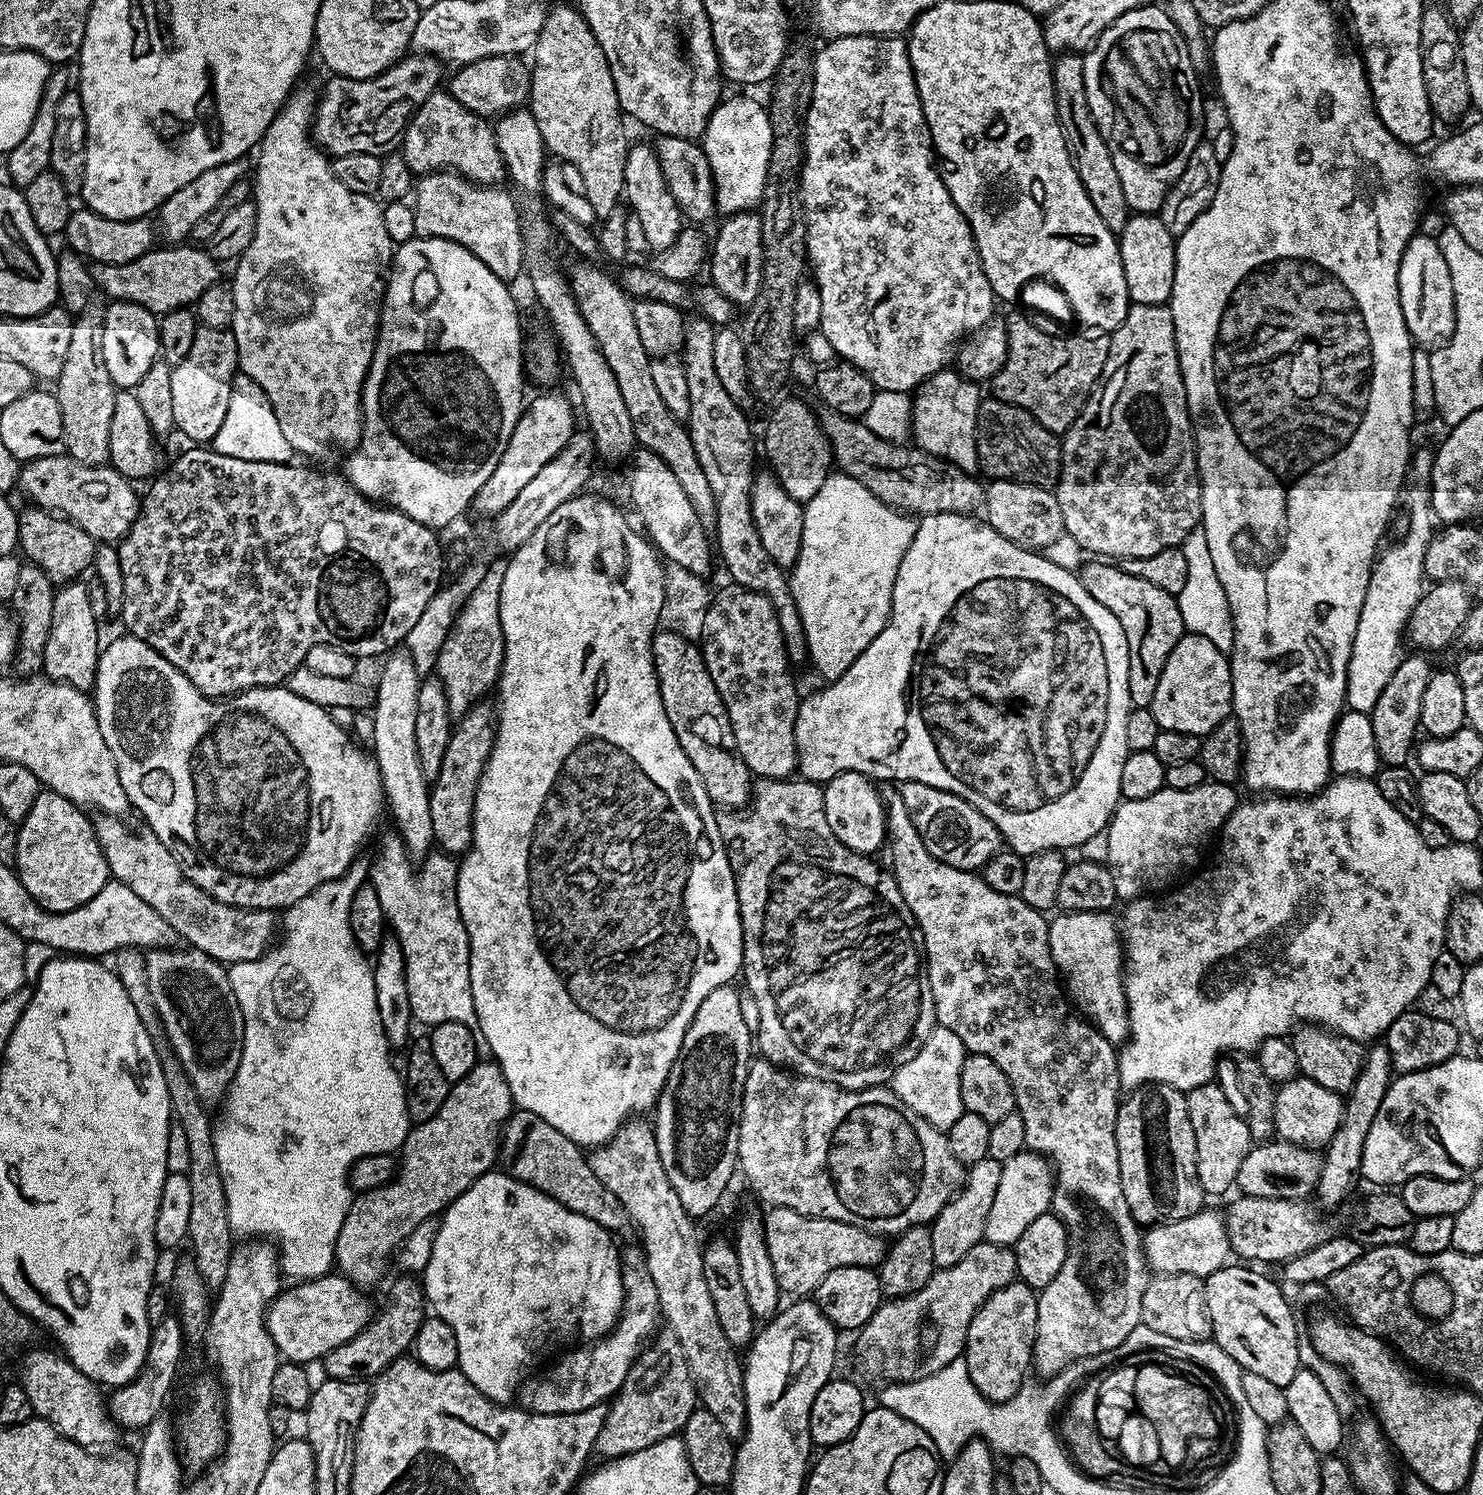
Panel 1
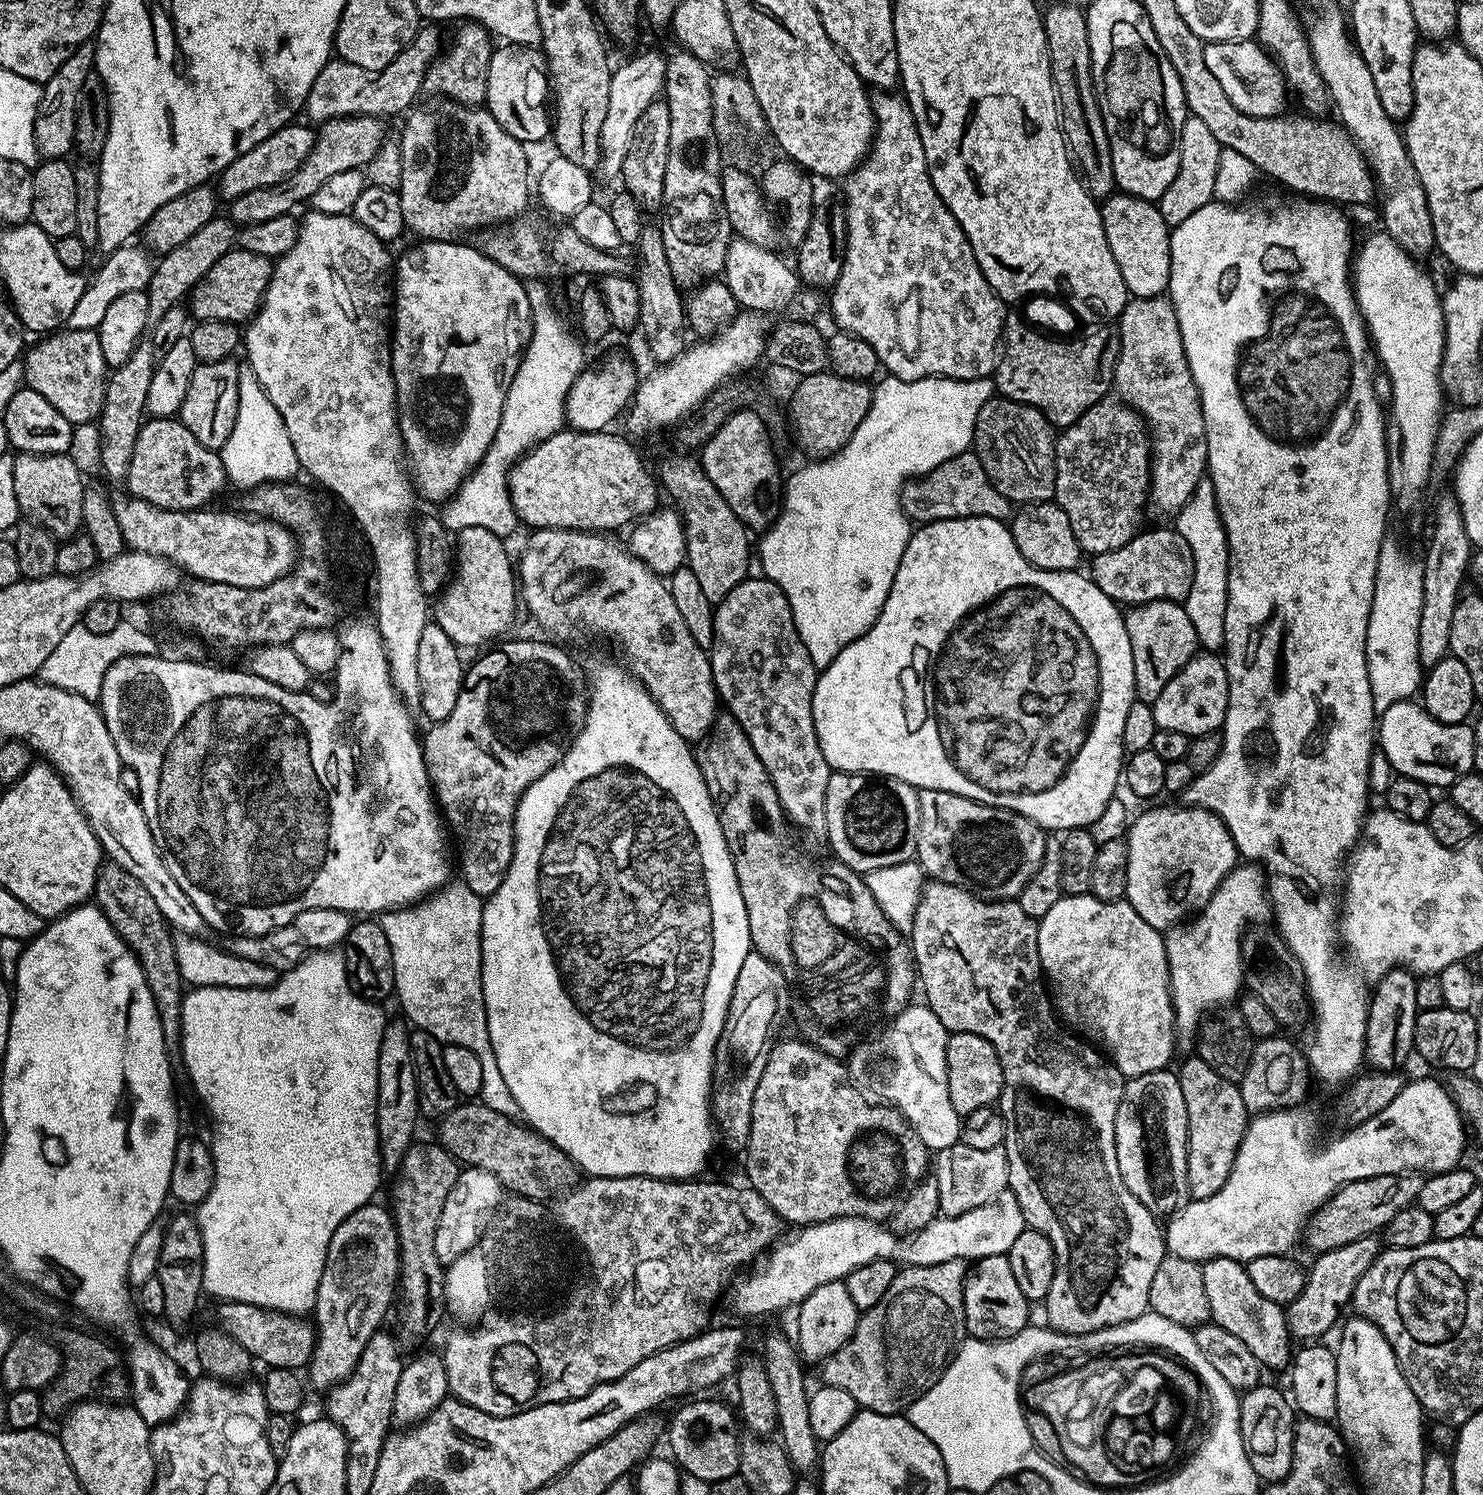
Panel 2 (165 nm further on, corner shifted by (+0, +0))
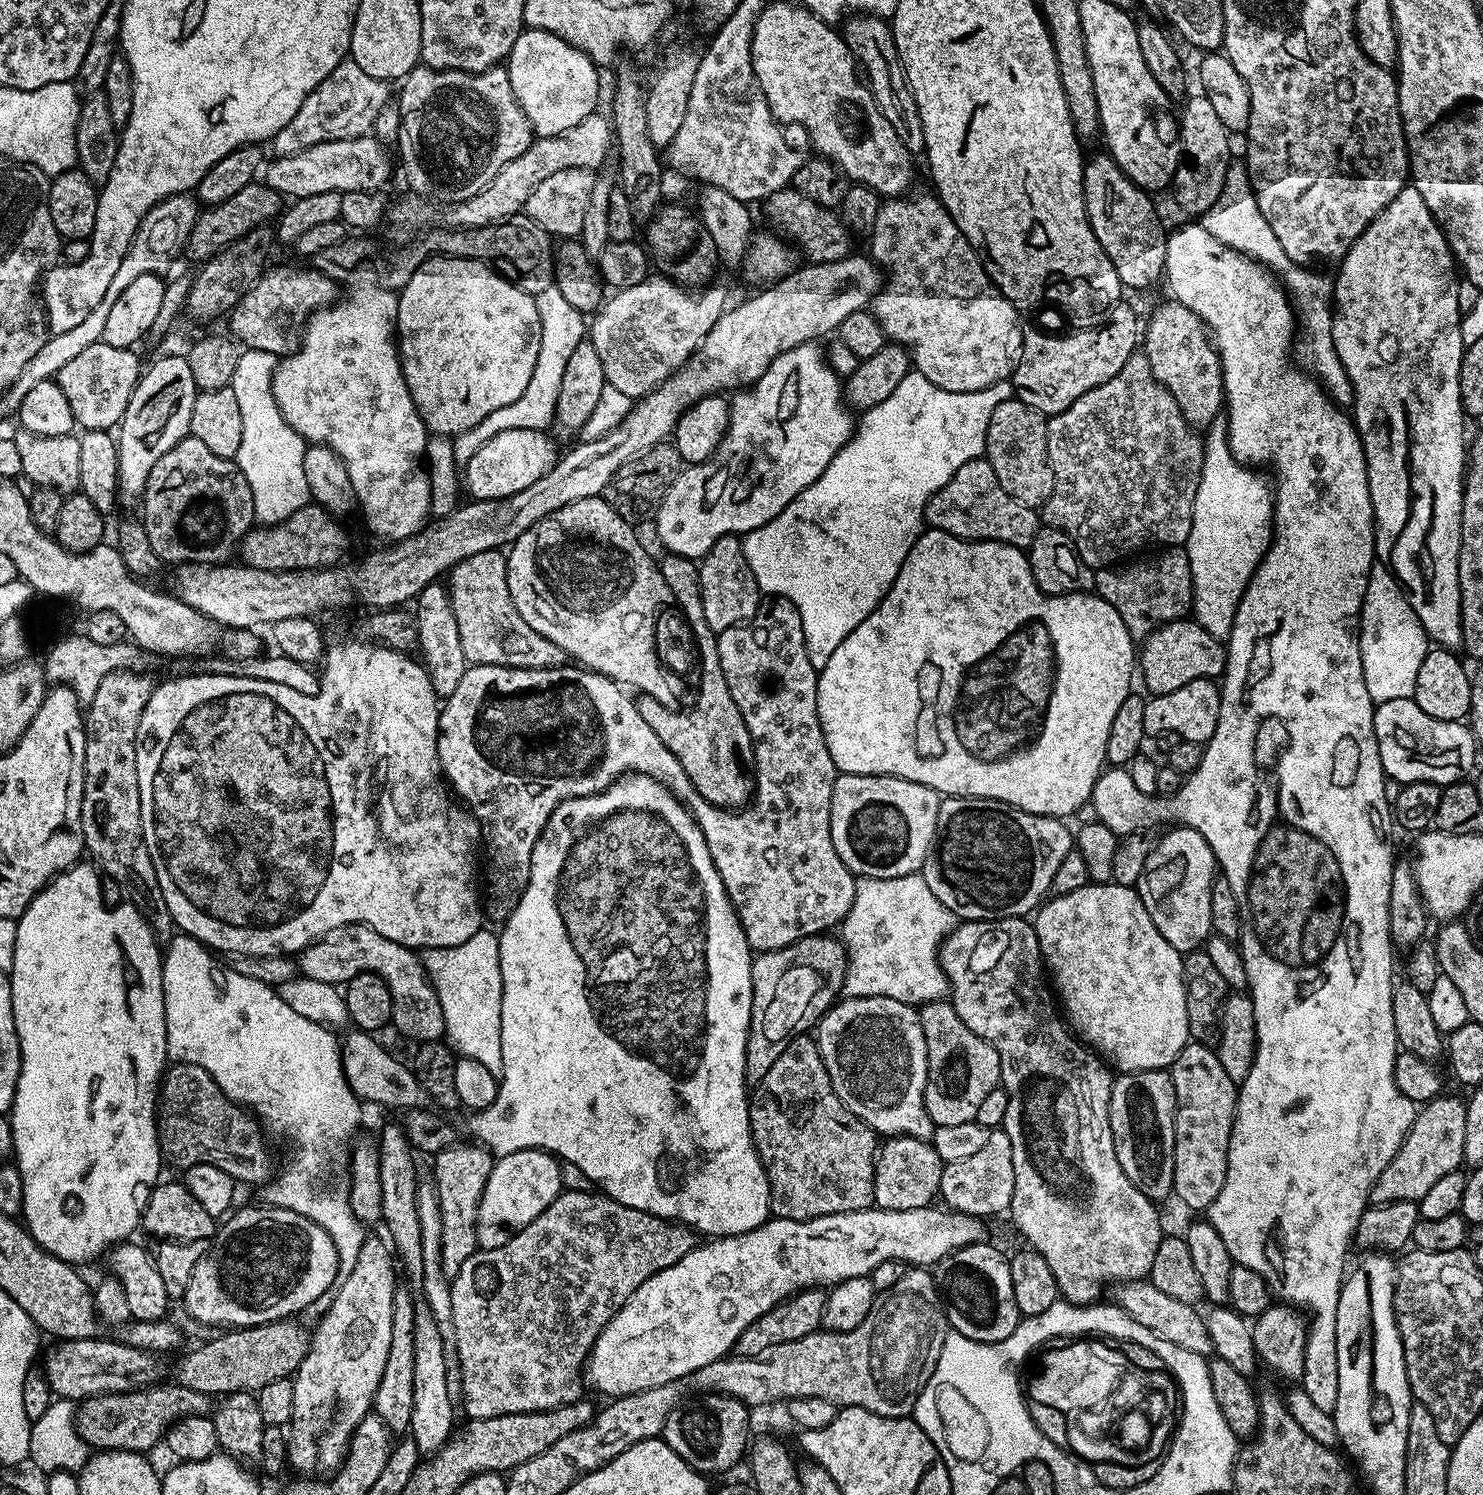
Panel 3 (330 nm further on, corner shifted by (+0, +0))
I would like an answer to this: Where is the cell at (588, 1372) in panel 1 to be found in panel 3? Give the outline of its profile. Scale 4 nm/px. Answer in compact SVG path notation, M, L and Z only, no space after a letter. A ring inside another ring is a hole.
M561 1191L558 1198L554 1198L554 1202L550 1202L550 1206L546 1206L546 1210L542 1210L542 1214L538 1214L538 1218L534 1218L534 1222L530 1222L530 1226L526 1226L518 1234L514 1234L502 1246L497 1248L480 1248L470 1258L466 1258L466 1262L462 1262L462 1266L458 1270L458 1274L451 1277L450 1283L452 1293L450 1294L450 1306L452 1307L452 1334L454 1337L454 1345L456 1344L456 1356L460 1359L460 1376L464 1379L464 1408L467 1414L473 1420L485 1420L486 1418L494 1418L502 1414L522 1414L523 1412L545 1412L551 1408L557 1408L563 1404L569 1404L575 1400L581 1399L580 1380L582 1384L581 1369L585 1367L588 1356L592 1352L592 1347L596 1339L602 1334L604 1327L610 1322L610 1318L614 1318L614 1314L623 1306L630 1298L630 1294L634 1294L634 1290L638 1290L638 1286L642 1286L642 1282L646 1282L646 1278L650 1278L654 1274L658 1274L658 1270L662 1270L666 1266L674 1266L674 1262L678 1262L678 1258L682 1258L690 1251L691 1248L697 1247L698 1240L691 1228L685 1228L682 1224L677 1224L671 1220L663 1220L649 1212L642 1210L634 1210L630 1206L622 1206L622 1202L612 1200L603 1194L593 1194L592 1192L570 1192Z

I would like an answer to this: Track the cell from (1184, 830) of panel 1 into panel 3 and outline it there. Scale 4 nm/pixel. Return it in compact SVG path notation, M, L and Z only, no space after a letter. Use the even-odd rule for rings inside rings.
M1173 827L1152 846L1150 858L1140 875L1138 891L1161 941L1179 954L1195 952L1213 935L1210 890L1218 875L1212 847L1193 828Z

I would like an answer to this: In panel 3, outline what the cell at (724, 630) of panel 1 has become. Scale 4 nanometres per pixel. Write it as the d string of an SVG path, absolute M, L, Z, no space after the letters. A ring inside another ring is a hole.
M773 595L761 603L754 614L754 618L747 624L739 624L730 630L719 633L716 637L718 658L722 666L722 674L726 674L726 682L730 686L730 694L738 702L738 710L742 710L742 718L752 735L752 749L756 755L756 791L750 803L739 809L729 810L716 808L710 802L694 798L690 778L686 778L686 770L682 770L682 762L662 746L662 738L650 730L650 725L638 714L636 700L628 697L629 693L621 685L615 684L600 672L591 671L583 666L565 666L562 668L511 668L510 666L494 666L493 664L474 664L468 666L462 680L454 694L443 701L440 710L440 733L438 734L438 756L440 771L443 779L457 792L455 795L466 805L469 812L480 821L483 851L488 851L488 861L482 864L482 912L497 922L510 918L510 914L518 906L526 886L530 882L530 862L534 854L534 846L546 826L546 822L554 814L554 810L563 800L573 800L579 796L593 796L596 792L603 792L625 774L639 774L649 776L665 784L673 796L685 805L697 826L706 838L706 846L710 850L710 858L722 878L722 886L730 898L732 908L740 919L742 930L748 939L748 946L753 953L773 952L779 948L790 946L807 936L819 936L834 929L847 918L848 911L855 898L857 877L838 858L838 850L834 850L834 842L830 834L830 802L834 794L834 782L838 775L834 766L834 758L830 758L830 750L826 746L826 738L822 734L822 726L818 718L818 686L816 677L818 670L810 662L810 654L806 650L806 634L802 630L802 618L794 606L785 596Z

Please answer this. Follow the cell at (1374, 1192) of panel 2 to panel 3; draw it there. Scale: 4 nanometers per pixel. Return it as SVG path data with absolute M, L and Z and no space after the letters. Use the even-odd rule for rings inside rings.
M1441 1094L1417 1111L1412 1129L1400 1143L1398 1154L1378 1174L1370 1193L1371 1203L1419 1202L1445 1174L1457 1171L1464 1164L1467 1103L1456 1096Z

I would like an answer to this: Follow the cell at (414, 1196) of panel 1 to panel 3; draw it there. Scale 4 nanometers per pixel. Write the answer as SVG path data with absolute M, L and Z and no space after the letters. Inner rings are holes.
M372 1235L365 1239L364 1245L358 1250L354 1266L339 1281L338 1287L335 1289L335 1292L337 1291L336 1297L333 1298L332 1305L325 1310L324 1317L321 1318L320 1325L316 1328L316 1333L314 1331L311 1333L308 1353L302 1358L299 1368L294 1373L294 1379L292 1380L292 1385L294 1386L294 1414L292 1415L291 1425L286 1432L288 1438L288 1464L290 1468L296 1471L296 1474L304 1478L324 1478L329 1474L335 1473L336 1469L344 1463L344 1457L348 1451L348 1443L352 1441L352 1435L356 1433L357 1426L370 1415L374 1408L376 1391L382 1380L382 1374L386 1370L386 1362L390 1354L390 1326L394 1318L394 1294L398 1287L398 1281L396 1281L398 1268L394 1263L393 1253L390 1251L389 1245L383 1239L381 1240Z

